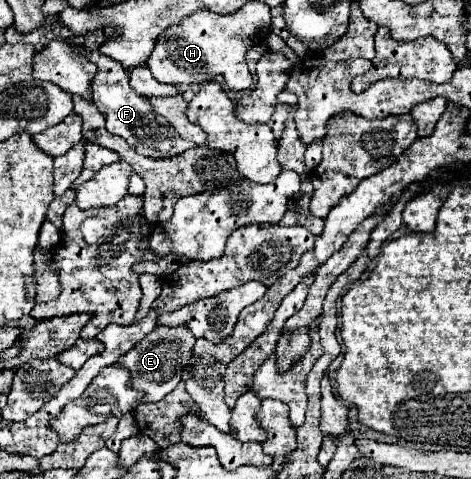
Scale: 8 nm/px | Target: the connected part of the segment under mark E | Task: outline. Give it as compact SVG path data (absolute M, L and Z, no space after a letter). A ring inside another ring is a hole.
M156 326L146 338L142 338L136 346L132 346L128 354L122 354L118 364L130 370L132 386L136 390L146 392L144 402L158 402L160 398L170 394L182 380L182 372L184 366L188 364L188 356L192 356L194 342L196 338L192 332L188 332L186 326L176 326L176 328Z

